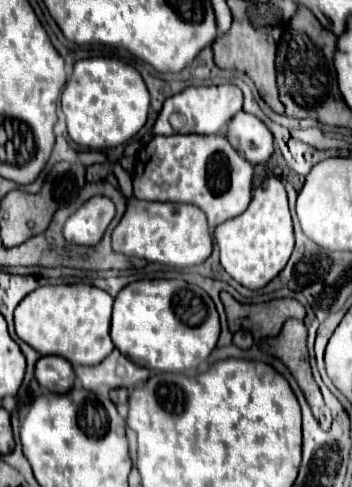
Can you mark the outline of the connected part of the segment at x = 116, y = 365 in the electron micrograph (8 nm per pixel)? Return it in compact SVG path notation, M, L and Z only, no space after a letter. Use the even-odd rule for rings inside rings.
M114 349L100 365L94 367L76 367L76 377L82 383L84 389L98 389L100 385L106 385L110 389L134 389L136 385L144 383L148 379L148 369L134 365L118 349Z

